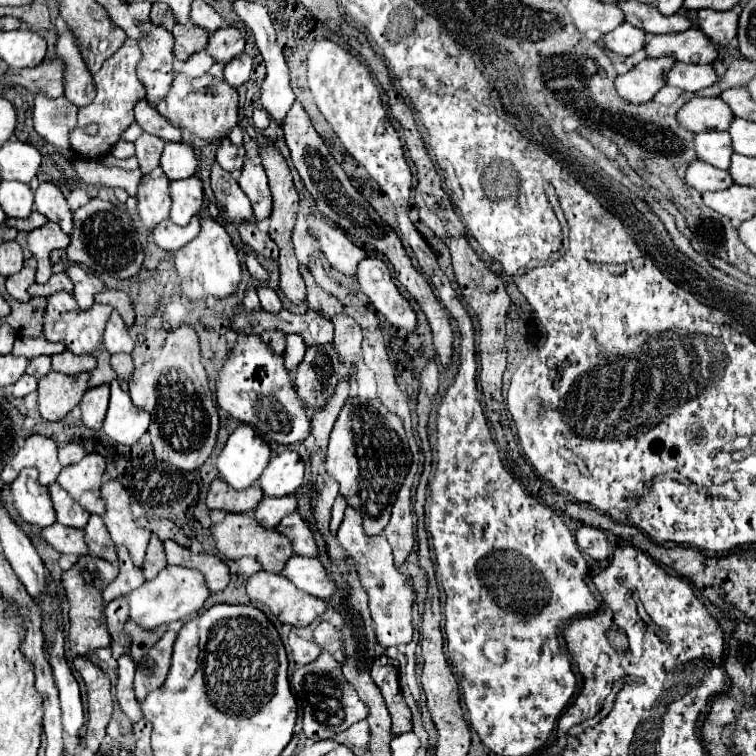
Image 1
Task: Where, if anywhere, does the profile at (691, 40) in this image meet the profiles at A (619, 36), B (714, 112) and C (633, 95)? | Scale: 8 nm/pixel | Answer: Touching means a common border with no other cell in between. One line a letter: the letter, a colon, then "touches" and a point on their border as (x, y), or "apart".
A: touches (645, 41)
B: apart
C: touches (664, 56)

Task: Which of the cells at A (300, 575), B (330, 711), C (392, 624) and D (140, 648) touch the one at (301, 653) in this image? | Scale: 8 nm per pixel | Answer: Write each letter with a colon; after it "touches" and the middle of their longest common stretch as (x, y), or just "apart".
A: apart
B: touches (312, 661)
C: apart
D: apart

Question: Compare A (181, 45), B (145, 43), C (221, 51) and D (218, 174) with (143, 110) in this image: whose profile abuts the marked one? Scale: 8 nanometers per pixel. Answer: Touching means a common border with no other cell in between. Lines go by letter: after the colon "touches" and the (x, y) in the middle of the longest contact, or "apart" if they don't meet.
A: apart
B: touches (149, 102)
C: apart
D: apart

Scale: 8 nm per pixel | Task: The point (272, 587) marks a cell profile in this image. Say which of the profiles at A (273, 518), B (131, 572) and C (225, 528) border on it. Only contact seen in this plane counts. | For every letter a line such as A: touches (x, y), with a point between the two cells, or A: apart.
A: apart
B: apart
C: touches (271, 572)

